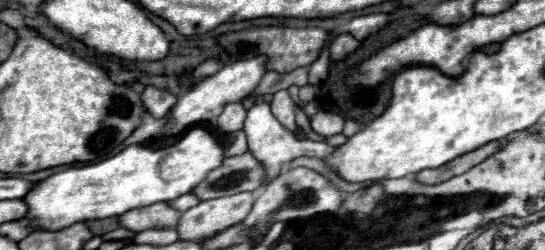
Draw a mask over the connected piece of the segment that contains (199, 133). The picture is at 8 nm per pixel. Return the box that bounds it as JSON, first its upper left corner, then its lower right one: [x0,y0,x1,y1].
[24,127,224,231]

